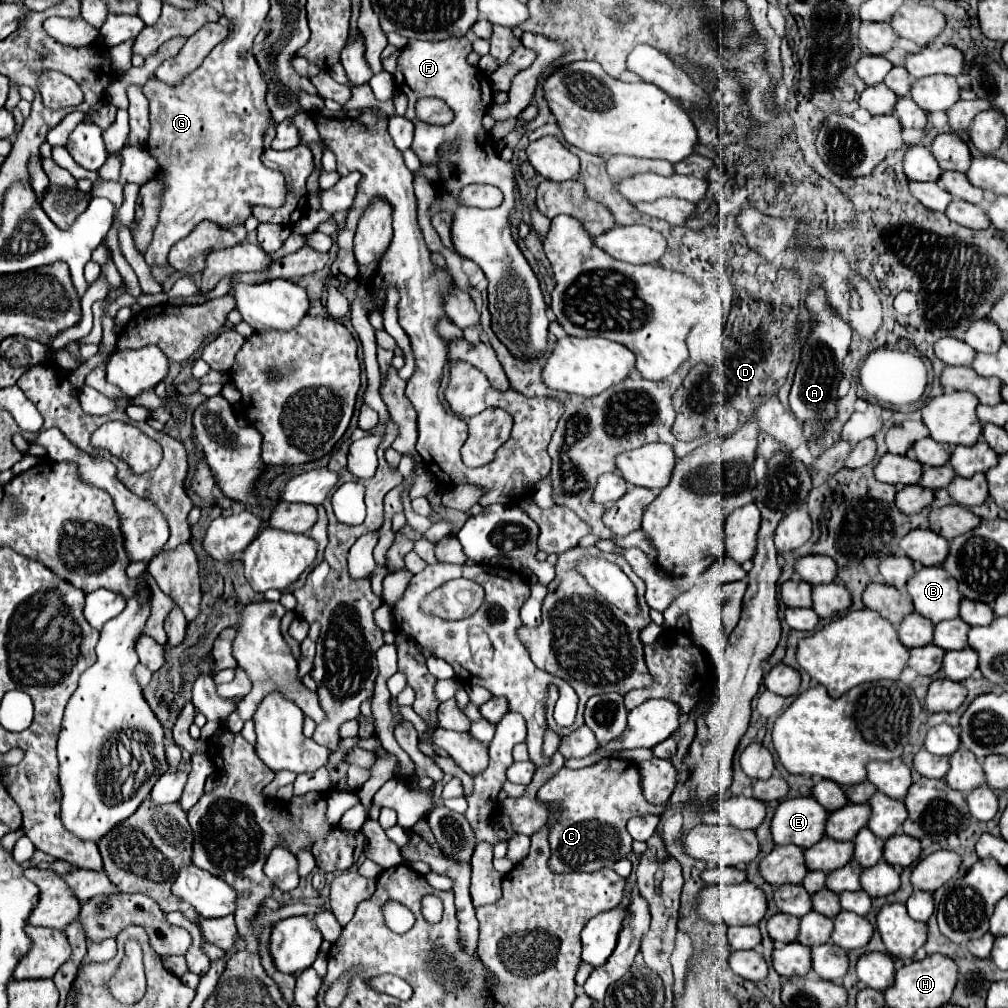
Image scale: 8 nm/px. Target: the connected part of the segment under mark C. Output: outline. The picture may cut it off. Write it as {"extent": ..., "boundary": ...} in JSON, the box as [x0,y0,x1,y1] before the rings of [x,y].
{"extent":[537,759,665,873],"boundary":[[[603,759],[577,771],[563,767],[537,791],[537,801],[547,809],[561,809],[549,829],[549,867],[557,873],[591,873],[603,867],[611,867],[631,851],[633,839],[625,829],[627,821],[635,815],[661,815],[665,811],[665,807],[651,805],[643,797],[637,765],[623,759]]]}

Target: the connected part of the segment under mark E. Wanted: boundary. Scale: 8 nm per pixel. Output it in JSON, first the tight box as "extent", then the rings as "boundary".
{"extent":[771,797,827,849],"boundary":[[[793,797],[779,803],[773,821],[771,835],[777,845],[793,843],[801,849],[815,845],[825,833],[827,811],[813,797]]]}

